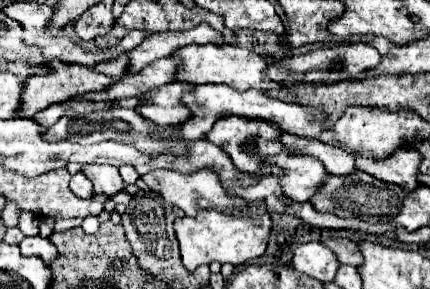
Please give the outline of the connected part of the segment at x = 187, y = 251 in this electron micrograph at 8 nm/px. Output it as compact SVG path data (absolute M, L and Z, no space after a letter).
M261 202L251 204L249 216L239 214L221 214L221 212L199 212L195 218L179 218L175 220L175 234L181 248L181 258L187 270L195 270L201 264L211 264L213 260L225 264L231 262L233 266L245 264L253 258L265 254L269 232L271 232L271 218Z

